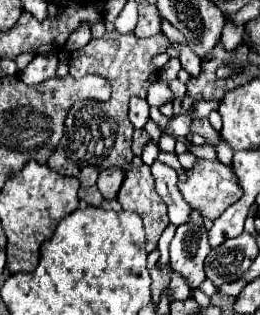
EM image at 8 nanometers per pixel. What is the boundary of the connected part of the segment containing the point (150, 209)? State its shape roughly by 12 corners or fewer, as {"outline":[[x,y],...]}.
{"outline":[[149,165],[125,171],[117,195],[123,209],[141,215],[147,251],[169,225]]}

